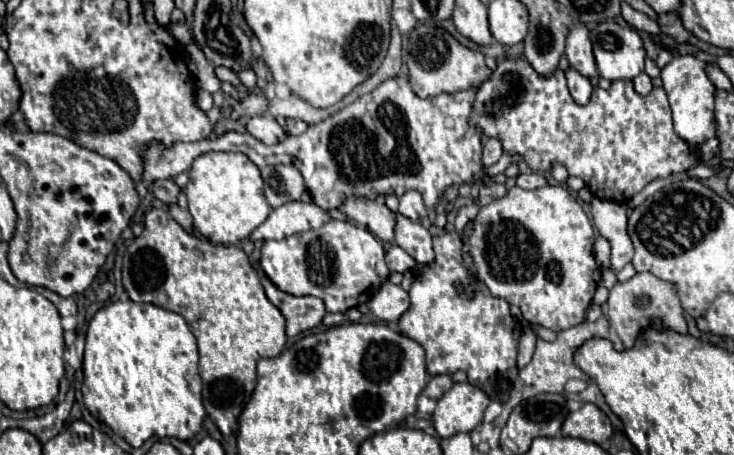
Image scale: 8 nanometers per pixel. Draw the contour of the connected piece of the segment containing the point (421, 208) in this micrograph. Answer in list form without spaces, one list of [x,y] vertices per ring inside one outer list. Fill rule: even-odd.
[[[406,191],[402,197],[400,197],[400,207],[398,207],[398,213],[412,219],[412,221],[420,221],[422,217],[428,215],[428,209],[422,201],[422,195],[418,191]]]

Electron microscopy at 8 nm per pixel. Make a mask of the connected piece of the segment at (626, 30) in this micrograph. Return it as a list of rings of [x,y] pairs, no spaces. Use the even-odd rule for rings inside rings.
[[[604,21],[590,31],[598,75],[608,81],[634,79],[644,71],[646,51],[632,27]]]

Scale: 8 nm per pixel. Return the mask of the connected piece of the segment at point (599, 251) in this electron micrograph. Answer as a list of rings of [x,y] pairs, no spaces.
[[[604,237],[596,239],[596,243],[594,243],[594,257],[596,257],[596,263],[600,267],[606,269],[610,265],[610,243]]]

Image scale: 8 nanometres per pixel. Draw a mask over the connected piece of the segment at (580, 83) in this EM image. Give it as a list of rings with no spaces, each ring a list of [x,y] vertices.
[[[574,69],[566,71],[566,79],[568,79],[568,89],[570,89],[570,95],[574,97],[574,101],[578,105],[586,105],[592,95],[592,83]]]

